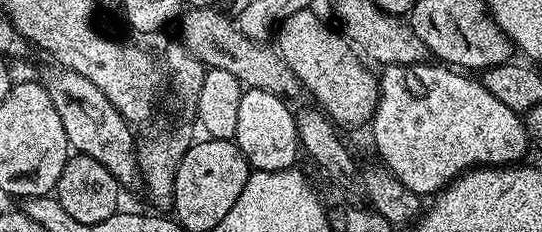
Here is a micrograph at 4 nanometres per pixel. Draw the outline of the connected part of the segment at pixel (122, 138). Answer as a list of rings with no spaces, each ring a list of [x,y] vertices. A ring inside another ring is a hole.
[[[68,70],[67,81],[52,84],[50,98],[53,99],[62,127],[65,128],[68,144],[82,156],[96,159],[108,168],[122,186],[133,184],[139,179],[137,166],[137,139],[134,139],[130,122],[126,121],[105,93],[95,83],[77,72]],[[76,148],[76,149],[75,149]]]

